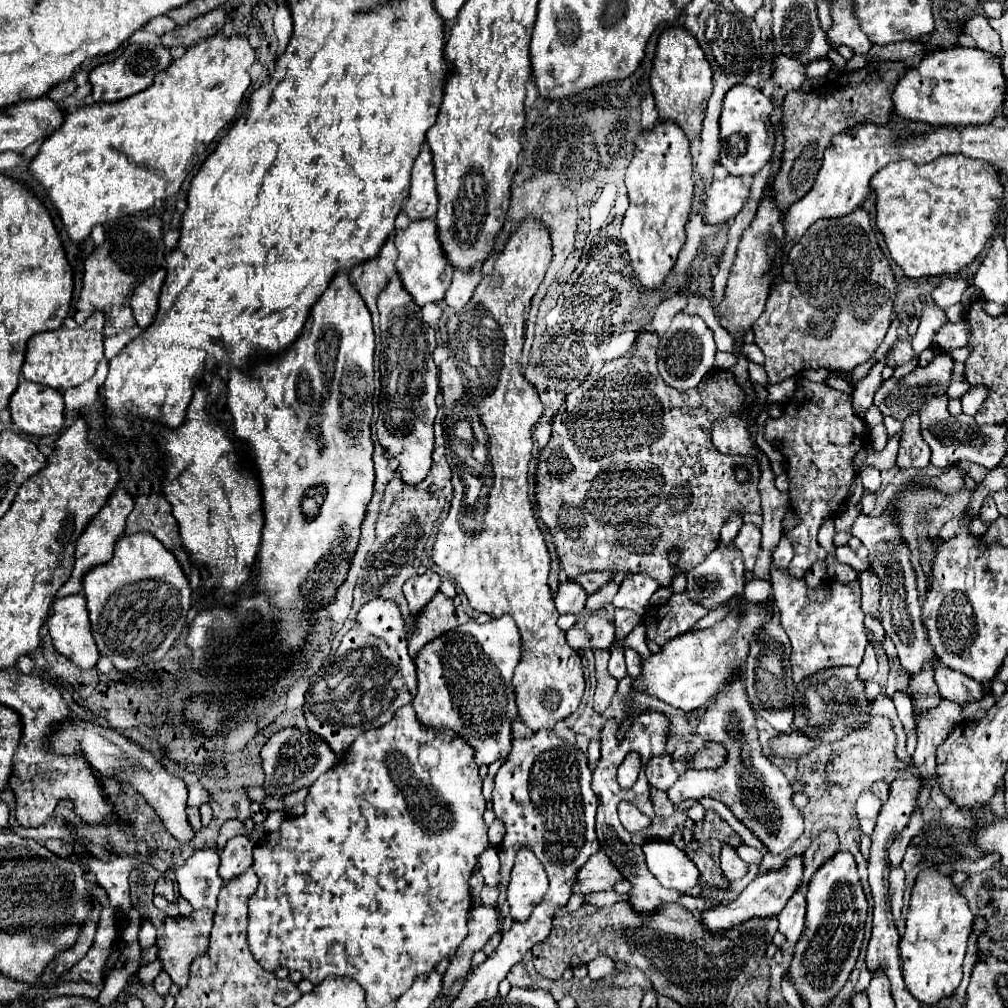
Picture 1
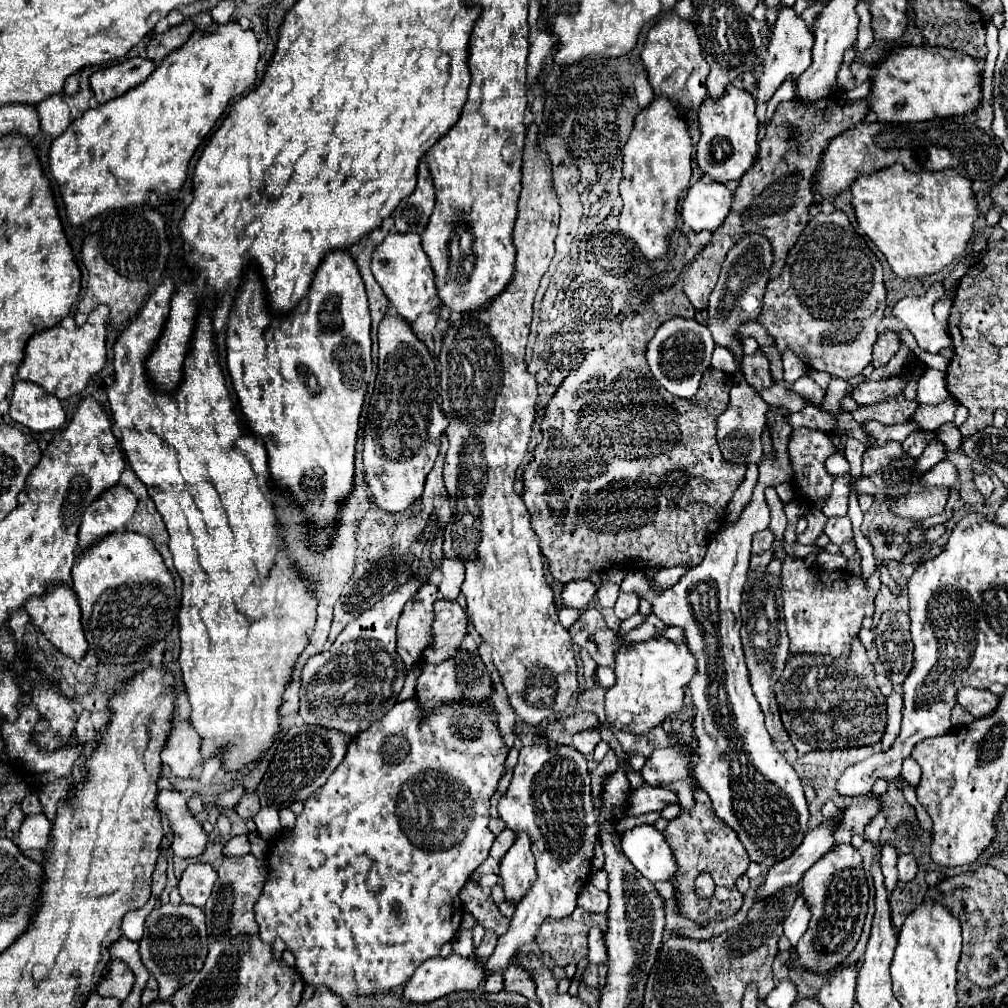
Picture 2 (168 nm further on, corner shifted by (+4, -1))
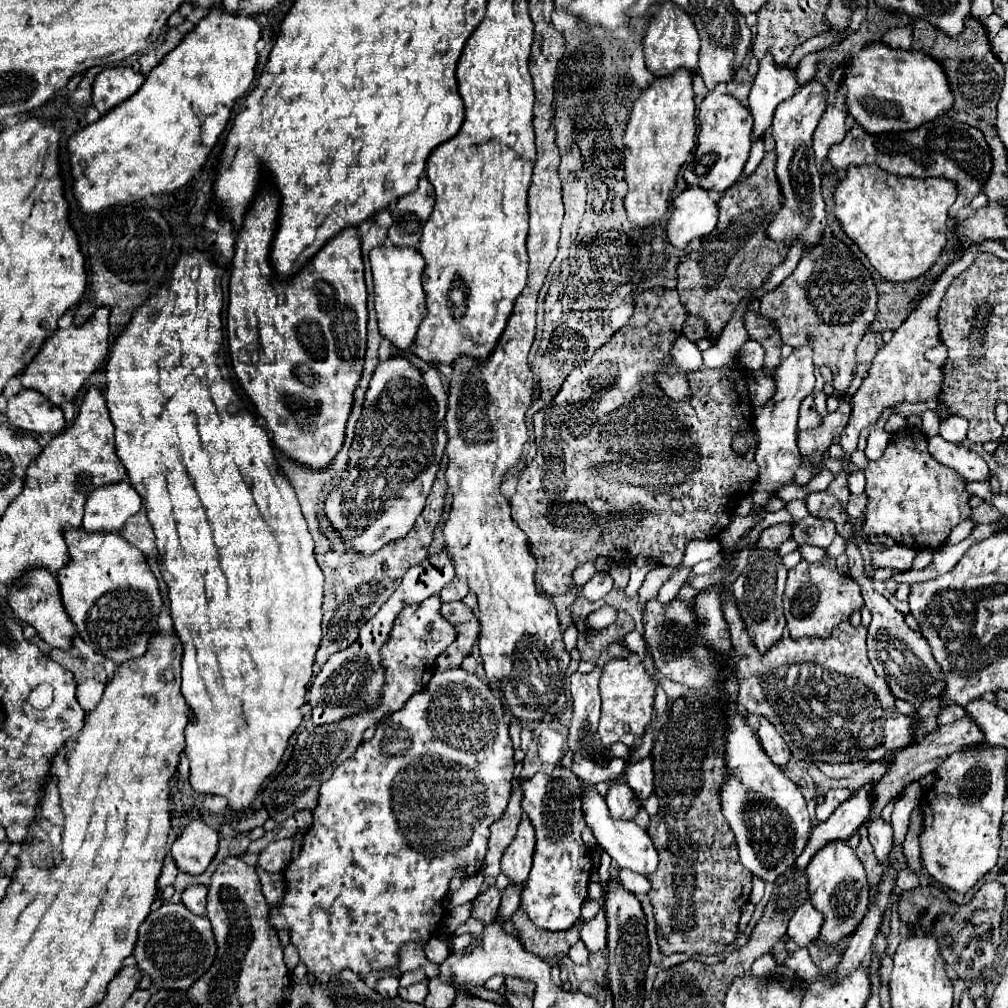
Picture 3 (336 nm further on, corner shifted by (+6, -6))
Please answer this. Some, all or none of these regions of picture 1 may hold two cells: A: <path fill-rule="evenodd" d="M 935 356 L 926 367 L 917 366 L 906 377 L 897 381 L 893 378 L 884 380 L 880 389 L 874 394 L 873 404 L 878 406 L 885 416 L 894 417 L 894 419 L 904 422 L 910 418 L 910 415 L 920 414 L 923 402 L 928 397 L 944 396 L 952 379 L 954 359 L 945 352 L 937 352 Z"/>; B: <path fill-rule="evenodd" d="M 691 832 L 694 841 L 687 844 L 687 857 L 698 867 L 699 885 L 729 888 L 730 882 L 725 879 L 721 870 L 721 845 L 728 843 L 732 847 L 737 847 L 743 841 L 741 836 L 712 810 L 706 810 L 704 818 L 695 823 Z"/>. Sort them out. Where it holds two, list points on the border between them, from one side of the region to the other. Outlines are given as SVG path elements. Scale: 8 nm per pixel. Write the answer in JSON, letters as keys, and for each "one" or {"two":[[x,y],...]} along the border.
{"A":"one","B":"one"}

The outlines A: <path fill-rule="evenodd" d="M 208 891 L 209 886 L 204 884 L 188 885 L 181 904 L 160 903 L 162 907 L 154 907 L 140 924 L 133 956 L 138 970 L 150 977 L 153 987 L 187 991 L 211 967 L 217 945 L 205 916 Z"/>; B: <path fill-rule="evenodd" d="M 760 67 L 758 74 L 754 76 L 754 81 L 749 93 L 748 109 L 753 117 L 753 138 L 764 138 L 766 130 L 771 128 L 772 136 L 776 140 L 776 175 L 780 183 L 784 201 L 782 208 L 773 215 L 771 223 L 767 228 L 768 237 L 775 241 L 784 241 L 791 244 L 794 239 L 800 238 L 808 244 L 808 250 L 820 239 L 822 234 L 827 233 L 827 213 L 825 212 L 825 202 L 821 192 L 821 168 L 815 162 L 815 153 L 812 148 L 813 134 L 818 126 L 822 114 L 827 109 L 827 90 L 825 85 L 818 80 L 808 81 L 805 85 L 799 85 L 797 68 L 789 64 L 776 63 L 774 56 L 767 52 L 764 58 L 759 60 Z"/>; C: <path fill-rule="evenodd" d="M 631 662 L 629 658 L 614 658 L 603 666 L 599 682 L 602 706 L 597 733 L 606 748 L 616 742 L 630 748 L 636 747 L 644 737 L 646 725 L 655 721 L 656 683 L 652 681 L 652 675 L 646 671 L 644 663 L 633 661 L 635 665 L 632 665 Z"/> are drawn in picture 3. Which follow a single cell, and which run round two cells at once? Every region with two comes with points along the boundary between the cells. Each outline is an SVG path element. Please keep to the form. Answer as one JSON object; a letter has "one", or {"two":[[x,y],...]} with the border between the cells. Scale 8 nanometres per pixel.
{"A":{"two":[[181,904],[193,914],[204,916]]},"B":{"two":[[800,85],[794,94],[781,102],[772,112],[771,127]]},"C":"one"}

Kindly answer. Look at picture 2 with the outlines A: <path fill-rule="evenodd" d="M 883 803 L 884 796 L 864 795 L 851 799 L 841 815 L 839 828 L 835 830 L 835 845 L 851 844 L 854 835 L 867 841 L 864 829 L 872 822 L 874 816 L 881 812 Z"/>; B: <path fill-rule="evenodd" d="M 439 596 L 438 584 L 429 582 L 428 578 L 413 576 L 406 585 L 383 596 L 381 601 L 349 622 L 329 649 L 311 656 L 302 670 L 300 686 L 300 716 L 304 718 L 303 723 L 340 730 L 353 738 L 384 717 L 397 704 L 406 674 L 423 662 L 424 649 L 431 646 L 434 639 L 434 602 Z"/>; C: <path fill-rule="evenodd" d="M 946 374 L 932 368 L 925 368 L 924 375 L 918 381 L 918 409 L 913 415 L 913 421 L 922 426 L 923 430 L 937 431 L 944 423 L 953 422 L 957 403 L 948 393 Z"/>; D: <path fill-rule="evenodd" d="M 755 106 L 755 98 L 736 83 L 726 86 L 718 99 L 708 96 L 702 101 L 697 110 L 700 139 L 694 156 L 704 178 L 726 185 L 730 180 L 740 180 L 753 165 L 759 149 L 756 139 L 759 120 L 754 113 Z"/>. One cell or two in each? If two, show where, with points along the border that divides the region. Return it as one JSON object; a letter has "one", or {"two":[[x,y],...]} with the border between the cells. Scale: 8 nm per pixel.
{"A":"one","B":{"two":[[428,581],[403,606],[396,622],[395,651],[406,673]]},"C":{"two":[[951,397],[947,397],[938,403],[919,404]]},"D":"one"}

